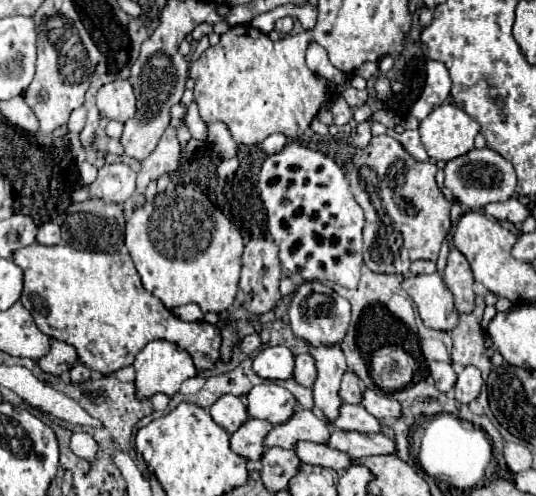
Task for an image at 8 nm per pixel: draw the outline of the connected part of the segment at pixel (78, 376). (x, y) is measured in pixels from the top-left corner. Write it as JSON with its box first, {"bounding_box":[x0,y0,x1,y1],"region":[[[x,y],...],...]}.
{"bounding_box":[70,364,90,384],"region":[[[76,364],[72,370],[70,370],[70,378],[72,378],[72,384],[82,384],[82,382],[88,382],[90,380],[90,370],[82,364]]]}

